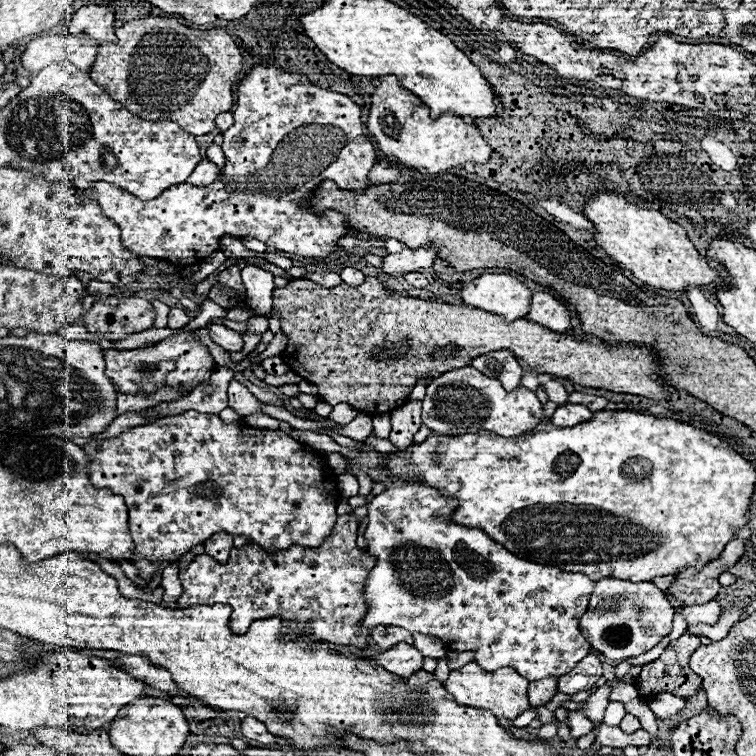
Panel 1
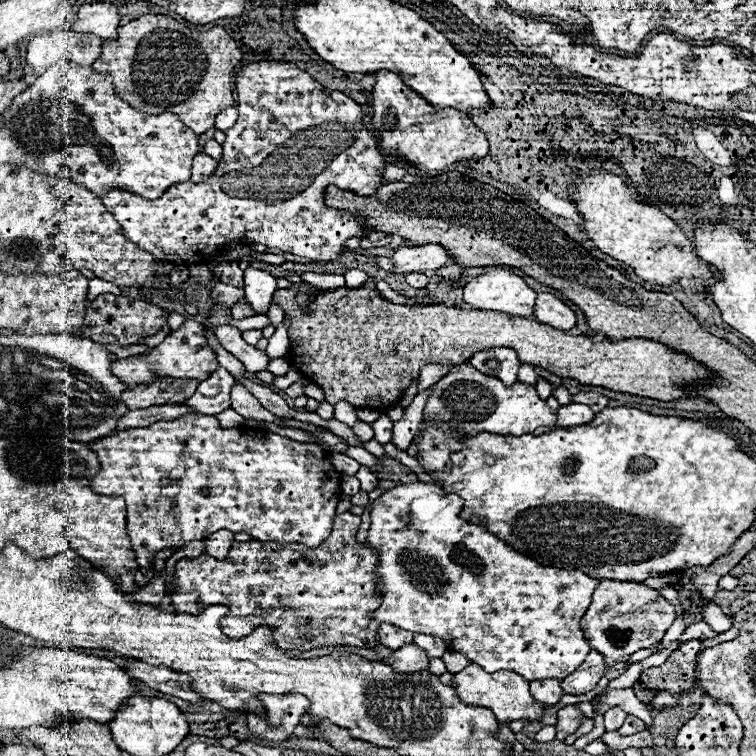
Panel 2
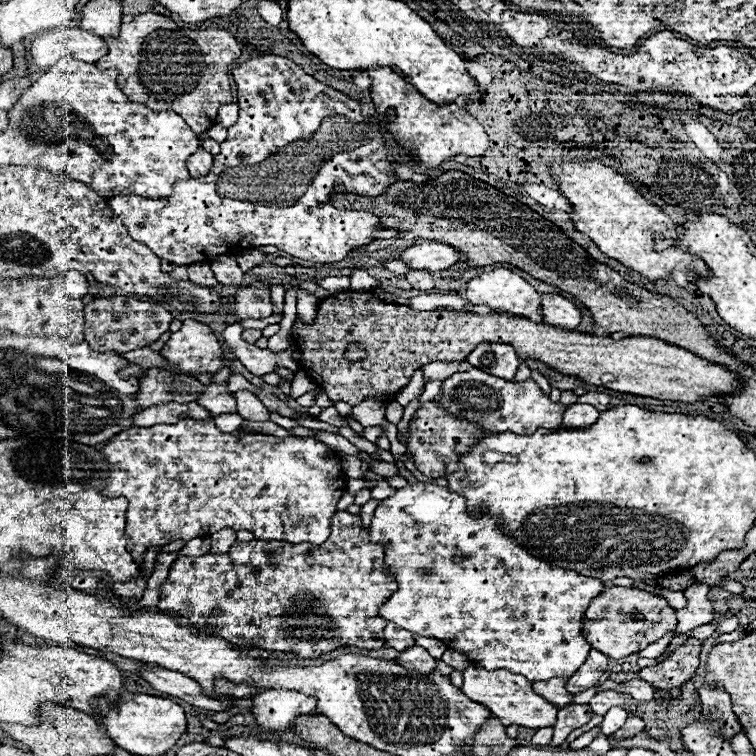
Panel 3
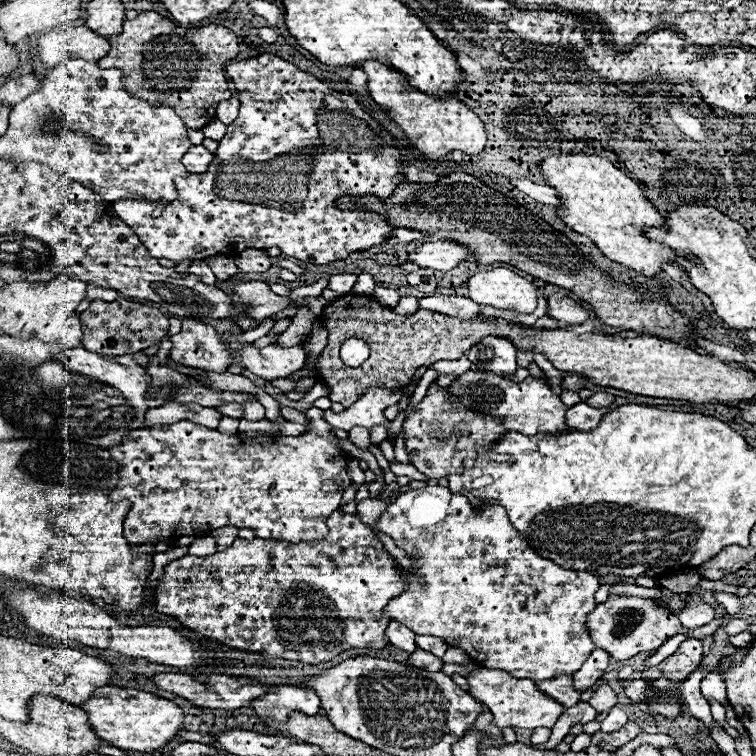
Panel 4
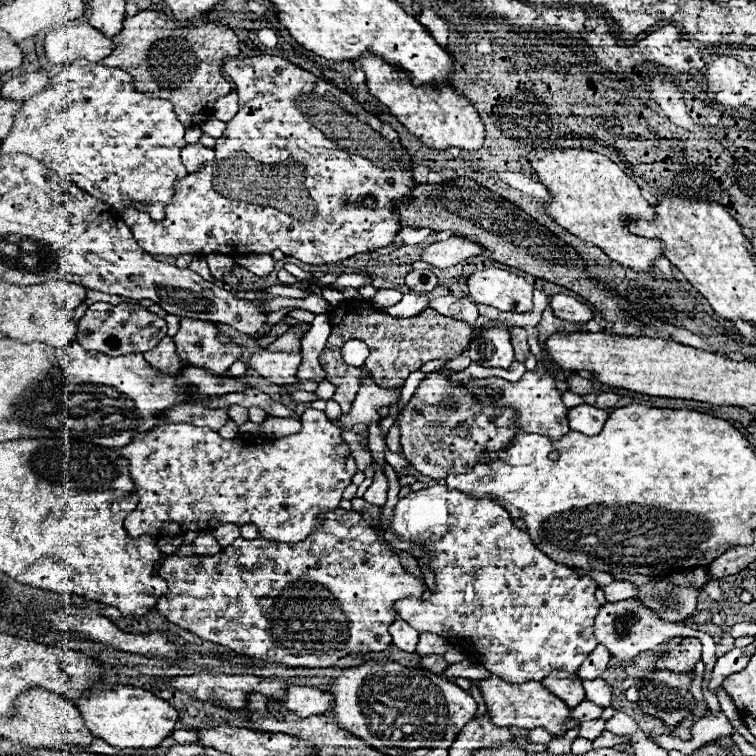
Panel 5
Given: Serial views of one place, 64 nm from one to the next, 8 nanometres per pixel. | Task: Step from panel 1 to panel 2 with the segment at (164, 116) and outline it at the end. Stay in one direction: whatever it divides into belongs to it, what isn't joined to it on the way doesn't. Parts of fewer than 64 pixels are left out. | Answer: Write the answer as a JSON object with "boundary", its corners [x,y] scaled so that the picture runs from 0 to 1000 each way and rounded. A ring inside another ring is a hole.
{"boundary":[[[193,19],[156,37],[156,53],[140,53],[135,58],[132,77],[122,90],[132,98],[148,101],[151,124],[193,151],[233,151],[257,177],[270,177],[283,169],[283,156],[302,140],[310,138],[307,130],[307,103],[317,87],[320,69],[312,56],[299,45],[294,34],[265,42],[241,34],[235,26],[214,19]]]}

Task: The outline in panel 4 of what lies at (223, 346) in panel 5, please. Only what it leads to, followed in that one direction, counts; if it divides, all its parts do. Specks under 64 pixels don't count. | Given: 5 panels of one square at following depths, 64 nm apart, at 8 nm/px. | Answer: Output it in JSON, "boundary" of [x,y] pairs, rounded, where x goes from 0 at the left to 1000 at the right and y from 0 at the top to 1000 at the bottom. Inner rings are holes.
{"boundary":[[[246,421],[241,437],[225,444],[225,452],[225,476],[233,481],[278,492],[299,492],[307,481],[307,458],[299,455],[283,434],[272,434],[265,423]]]}

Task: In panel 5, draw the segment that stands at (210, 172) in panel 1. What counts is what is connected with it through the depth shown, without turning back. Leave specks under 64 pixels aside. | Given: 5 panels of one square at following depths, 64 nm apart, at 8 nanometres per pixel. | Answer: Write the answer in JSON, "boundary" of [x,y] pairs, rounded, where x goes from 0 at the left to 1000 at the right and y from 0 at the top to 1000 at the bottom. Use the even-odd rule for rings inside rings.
{"boundary":[[[249,190],[241,198],[241,217],[249,222],[249,228],[259,228],[267,222],[267,217],[283,212],[283,198],[262,190]]]}

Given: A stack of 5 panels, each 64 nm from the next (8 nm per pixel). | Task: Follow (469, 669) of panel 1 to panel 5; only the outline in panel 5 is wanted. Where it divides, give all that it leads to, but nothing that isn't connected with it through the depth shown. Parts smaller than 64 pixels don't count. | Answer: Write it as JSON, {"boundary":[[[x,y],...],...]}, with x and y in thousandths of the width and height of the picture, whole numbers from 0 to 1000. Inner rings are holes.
{"boundary":[[[646,892],[646,897],[632,899],[630,907],[632,907],[635,918],[640,921],[640,929],[643,929],[646,942],[648,942],[648,952],[656,960],[669,960],[669,963],[683,960],[683,963],[698,963],[698,966],[714,960],[714,963],[722,963],[728,971],[743,974],[749,966],[754,966],[765,958],[765,955],[746,958],[754,937],[741,923],[735,923],[722,910],[717,910],[717,905],[709,905],[709,902],[675,905],[656,892]]]}

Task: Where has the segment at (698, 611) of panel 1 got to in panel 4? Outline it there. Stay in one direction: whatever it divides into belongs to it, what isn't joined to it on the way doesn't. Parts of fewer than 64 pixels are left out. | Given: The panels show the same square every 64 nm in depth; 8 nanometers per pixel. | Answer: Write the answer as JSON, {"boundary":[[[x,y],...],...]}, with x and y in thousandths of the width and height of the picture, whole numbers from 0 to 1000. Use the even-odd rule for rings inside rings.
{"boundary":[[[968,817],[960,828],[958,828],[958,833],[960,833],[960,839],[966,839],[966,841],[971,841],[971,839],[979,839],[979,836],[989,836],[989,823],[984,823],[984,820],[976,820],[976,817]]]}

